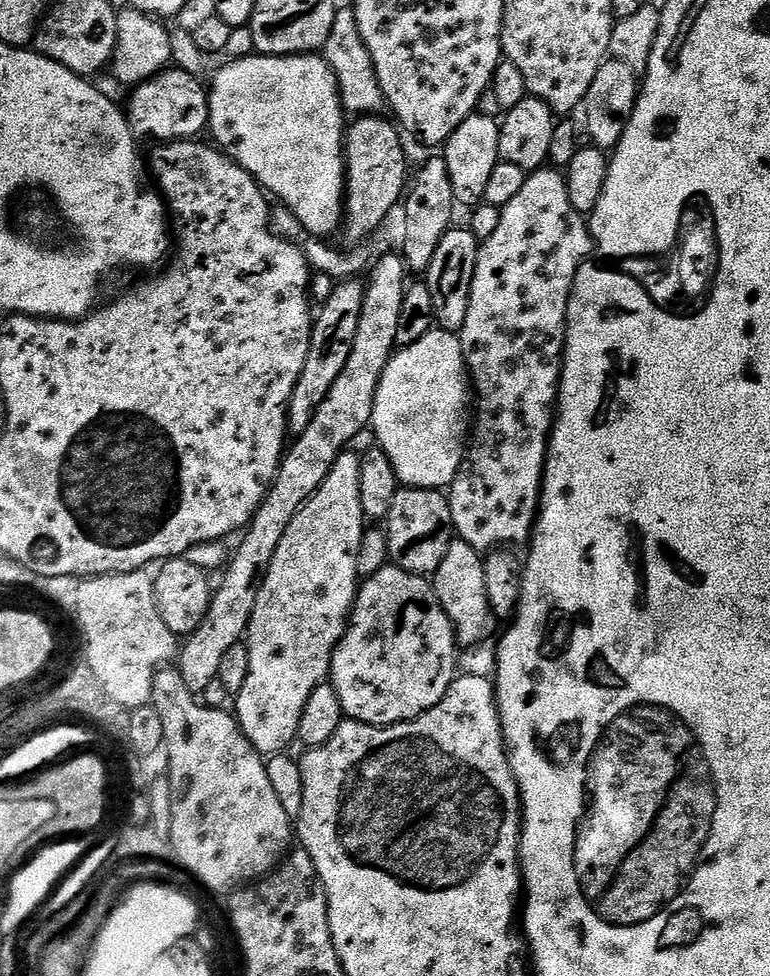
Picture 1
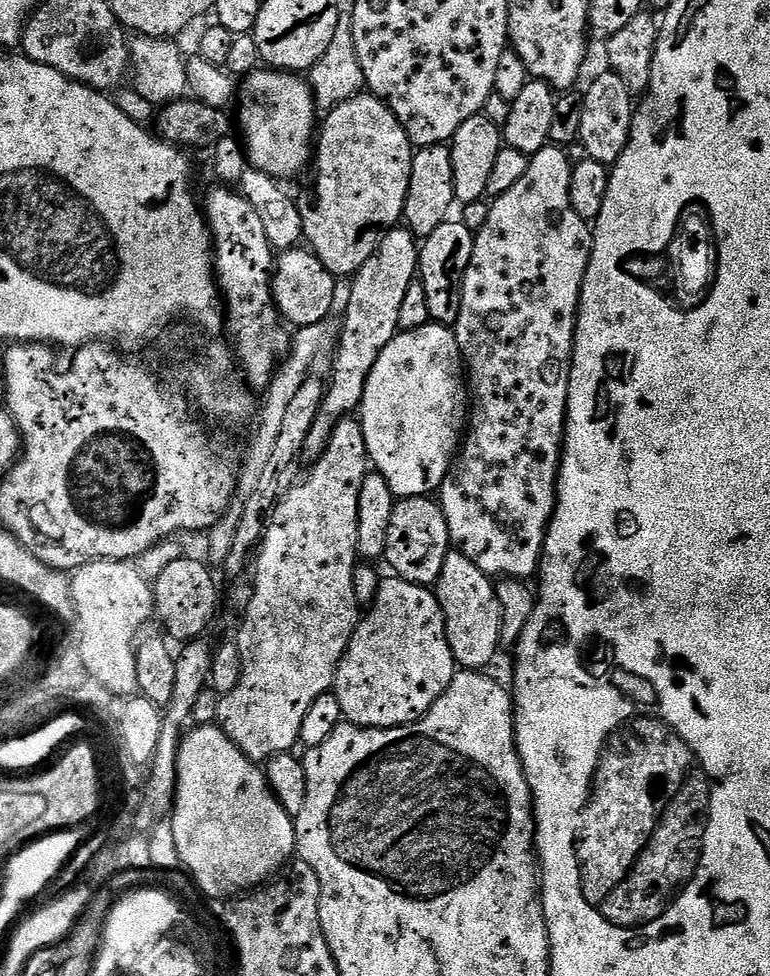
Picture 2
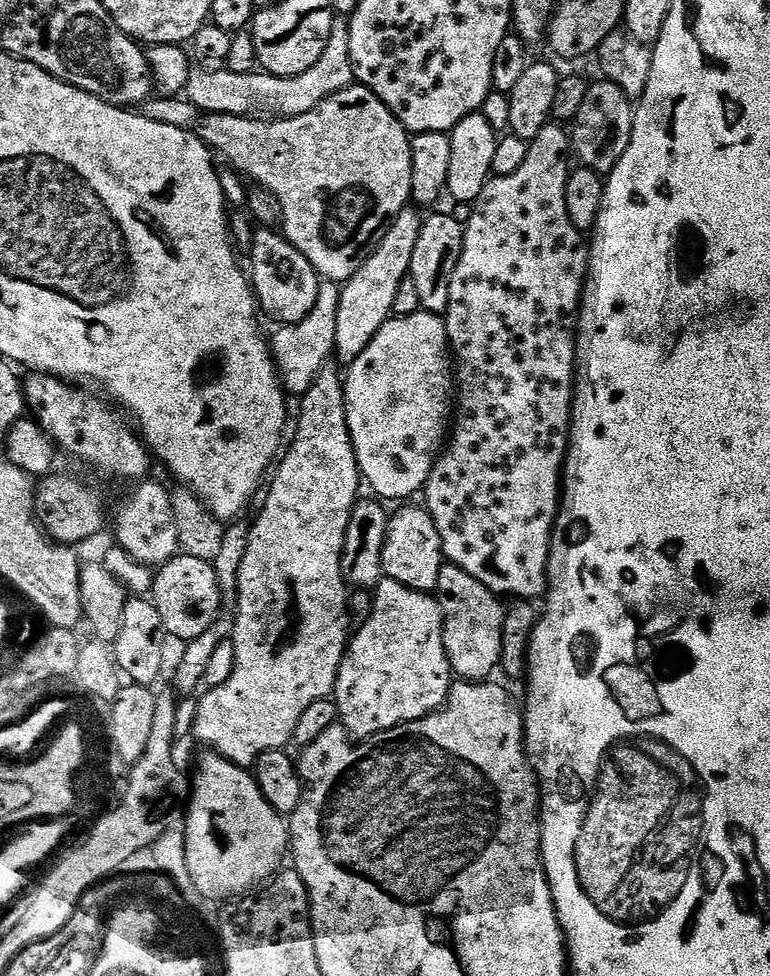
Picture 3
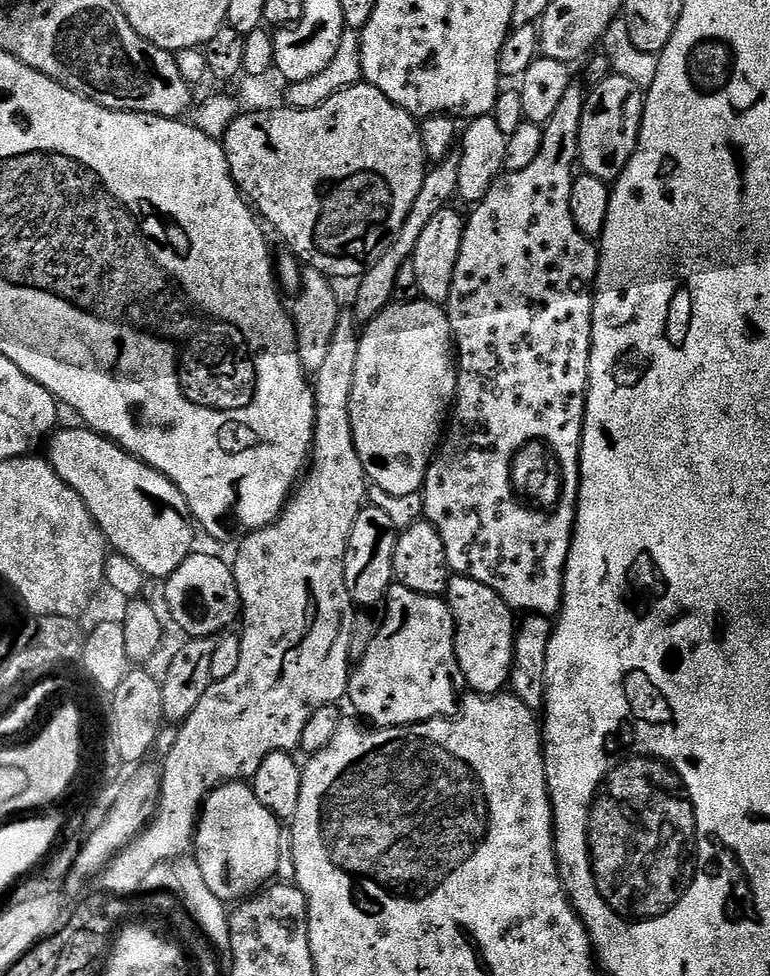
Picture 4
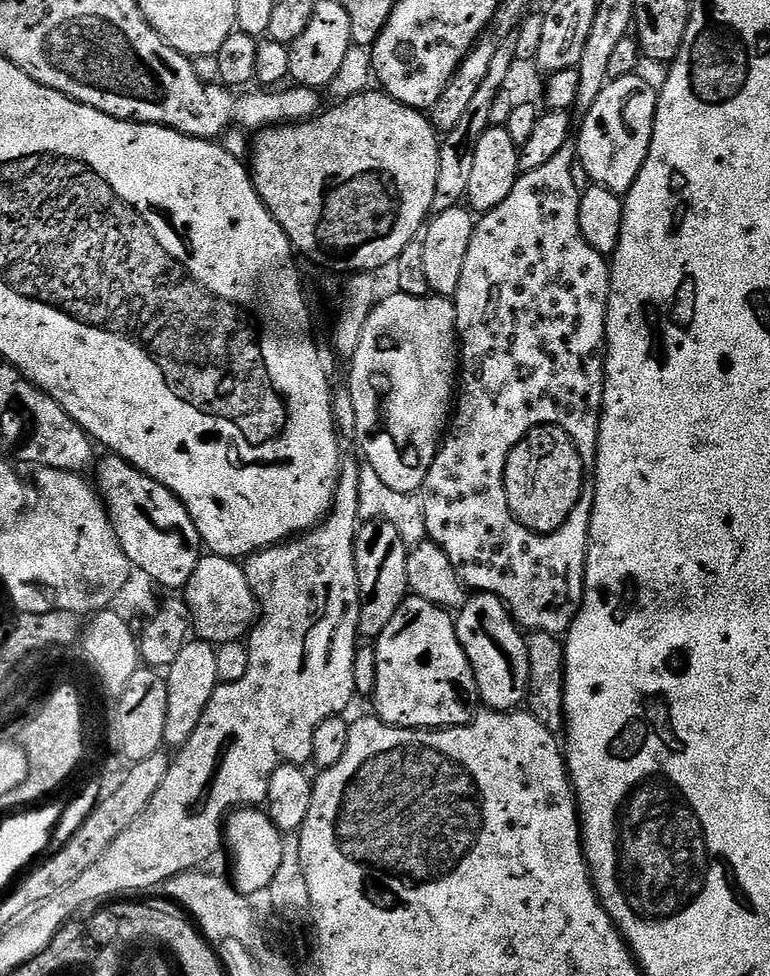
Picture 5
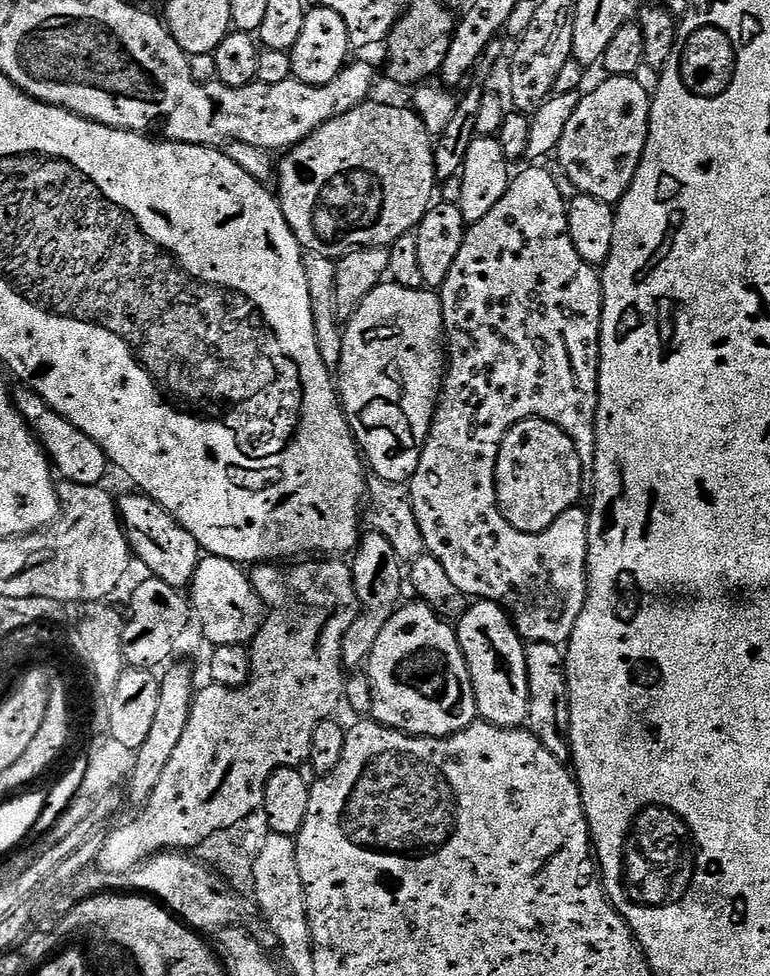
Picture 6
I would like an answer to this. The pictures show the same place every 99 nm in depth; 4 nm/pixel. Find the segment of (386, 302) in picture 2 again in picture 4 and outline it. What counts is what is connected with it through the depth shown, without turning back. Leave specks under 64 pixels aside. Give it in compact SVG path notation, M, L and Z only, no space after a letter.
M459 155L447 156L445 160L439 161L433 168L436 169L433 172L431 169L425 175L422 190L418 194L418 198L414 200L414 206L409 210L409 216L405 220L405 224L402 226L401 232L398 234L392 248L358 280L360 289L356 292L356 309L354 309L357 321L370 322L379 312L383 312L389 304L393 303L395 296L392 295L396 292L396 279L400 276L400 267L403 264L405 267L409 263L418 238L422 238L422 230L426 230L426 226L430 223L430 218L434 218L434 214L438 214L453 203L452 196L454 200L454 197L460 191L458 184L458 172L460 170Z

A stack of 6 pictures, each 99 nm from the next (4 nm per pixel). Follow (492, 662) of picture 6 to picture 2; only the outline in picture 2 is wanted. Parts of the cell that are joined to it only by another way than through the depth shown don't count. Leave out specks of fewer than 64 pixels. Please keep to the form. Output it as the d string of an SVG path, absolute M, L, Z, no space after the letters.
M452 550L442 563L434 591L442 606L446 638L457 665L464 670L484 670L490 658L502 648L502 614L493 577L478 570L478 566L474 566L474 562L470 562L470 558L466 558L461 552Z

